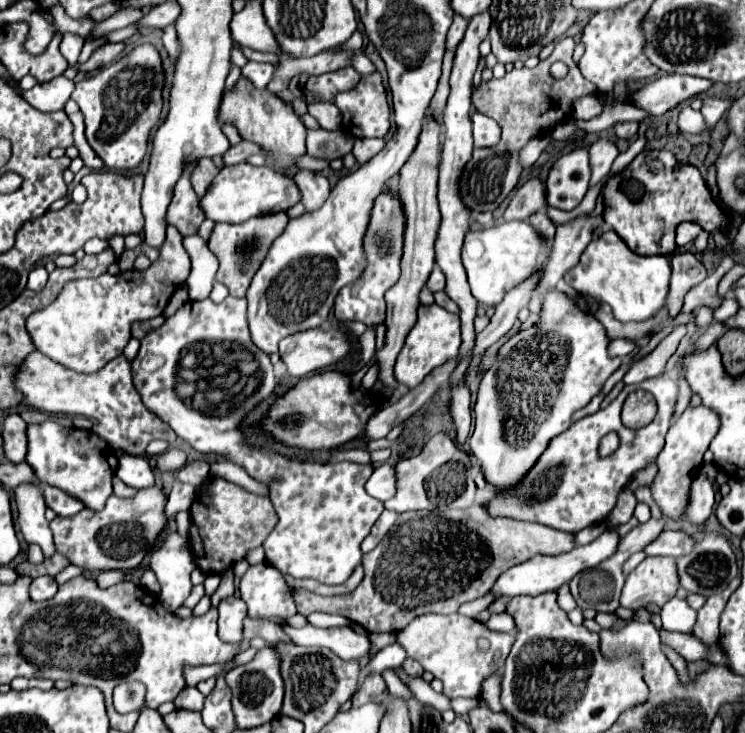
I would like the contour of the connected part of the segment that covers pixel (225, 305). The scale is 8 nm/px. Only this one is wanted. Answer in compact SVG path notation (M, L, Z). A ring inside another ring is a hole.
M226 297L222 303L214 303L212 299L184 303L172 317L166 319L166 323L160 329L156 329L156 331L148 333L148 337L144 337L144 341L140 343L138 357L132 361L132 373L134 373L134 387L142 395L144 405L150 411L154 411L158 417L162 417L176 431L178 437L188 441L200 453L218 453L218 455L230 459L238 467L246 469L246 473L252 479L260 481L268 487L268 495L270 495L272 505L278 513L278 523L276 523L274 531L264 541L266 561L272 567L276 567L284 575L292 575L298 579L310 577L310 579L316 579L326 585L339 585L350 577L354 567L360 565L360 559L362 559L360 543L370 535L372 525L378 521L378 517L384 511L384 503L370 497L364 489L366 481L372 475L372 465L360 465L360 463L352 463L352 461L306 463L306 461L288 457L284 453L278 453L274 449L266 449L266 447L260 449L260 447L254 447L248 443L248 439L242 431L242 421L246 419L246 415L250 411L254 411L266 397L270 397L274 393L276 379L264 377L264 353L250 339L244 299ZM186 355L194 355L194 357L190 357L190 359L194 359L190 363L194 367L188 367ZM198 355L212 355L212 363L208 365L208 363L204 363L204 359L196 359ZM194 395L204 397L200 405L194 405L194 399L196 399Z

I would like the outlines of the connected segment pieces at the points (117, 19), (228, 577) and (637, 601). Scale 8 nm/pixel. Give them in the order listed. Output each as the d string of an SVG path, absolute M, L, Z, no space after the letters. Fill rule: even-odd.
M128 5L128 7L122 7L122 9L118 9L112 17L108 17L106 21L101 21L96 24L94 31L92 31L92 38L99 38L100 35L104 35L104 33L110 33L110 31L116 31L116 29L124 29L124 27L128 27L128 25L132 25L136 19L140 19L142 17L142 11L140 9L136 9L136 7L132 7L132 5Z
M226 571L226 573L222 575L222 583L218 585L216 593L210 597L214 607L218 607L220 599L226 599L226 597L232 597L232 595L234 595L234 585L232 585L232 579L234 579L234 573L232 573L232 571Z
M646 557L626 579L620 603L622 607L640 609L648 603L668 603L680 587L674 557Z

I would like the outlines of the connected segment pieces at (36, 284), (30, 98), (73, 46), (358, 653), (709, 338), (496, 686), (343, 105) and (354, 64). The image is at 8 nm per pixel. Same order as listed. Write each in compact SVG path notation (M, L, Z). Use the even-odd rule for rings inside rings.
M46 267L32 269L32 273L28 277L28 289L42 291L46 287L46 283L48 283L48 271L46 271Z
M60 75L60 77L48 81L44 85L36 85L30 91L22 91L22 95L38 111L52 113L52 111L64 109L64 103L70 99L72 89L74 89L74 81Z
M70 33L64 35L64 39L62 39L62 43L60 43L60 53L62 53L64 59L70 63L70 67L76 65L78 55L80 55L80 51L82 51L82 45L84 45L84 39L82 39L82 37L76 37L76 35L70 35Z
M284 625L284 631L296 645L316 645L332 649L342 661L370 661L372 659L372 641L368 633L356 633L350 627L332 627L318 629L314 625L306 625L302 629L294 629Z
M716 321L714 325L710 325L700 337L698 337L698 341L694 343L694 351L704 351L704 349L708 349L710 345L714 345L716 341L718 341L718 337L720 335L724 335L724 331L726 331L726 325L724 323L720 323L720 321Z
M502 669L494 671L492 677L488 675L488 677L484 679L484 683L482 683L482 693L480 693L480 699L482 699L492 711L496 711L496 713L504 711L504 707L502 707L502 703L500 703L500 691L502 691L500 681L502 681Z
M378 71L370 75L362 75L356 89L342 91L334 97L334 105L342 111L342 129L352 133L354 137L386 137L390 129L390 105L388 105L388 93L382 85L382 75Z
M356 53L356 55L352 55L352 59L350 59L350 67L356 69L360 75L362 75L362 73L370 73L370 71L376 69L376 67L372 65L372 61L370 61L364 53Z

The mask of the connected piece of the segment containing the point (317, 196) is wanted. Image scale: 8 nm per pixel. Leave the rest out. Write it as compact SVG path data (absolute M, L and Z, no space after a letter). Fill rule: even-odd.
M298 169L296 175L294 175L294 181L300 187L302 203L304 203L306 211L318 209L326 201L328 193L330 193L328 179L324 175L320 175L320 173L316 173L316 171Z

